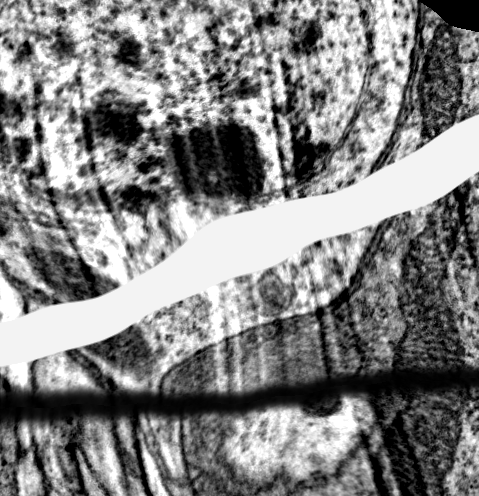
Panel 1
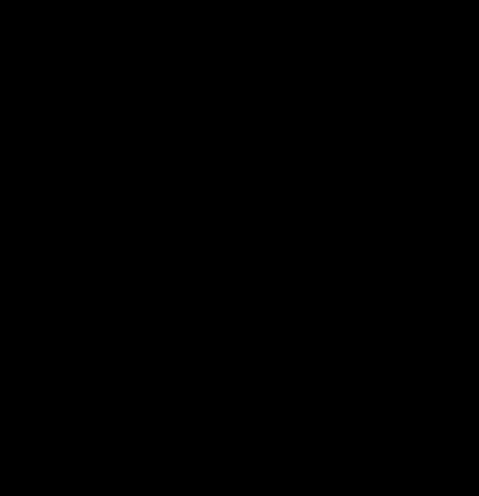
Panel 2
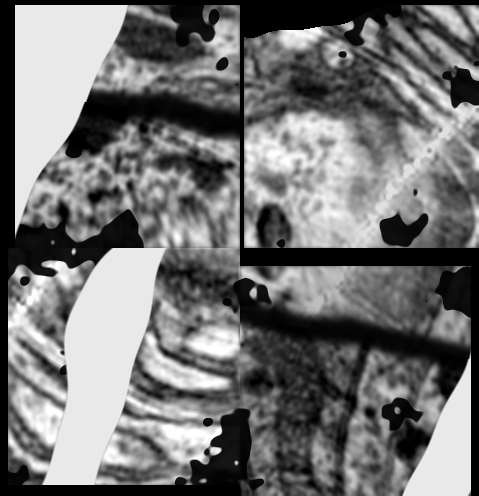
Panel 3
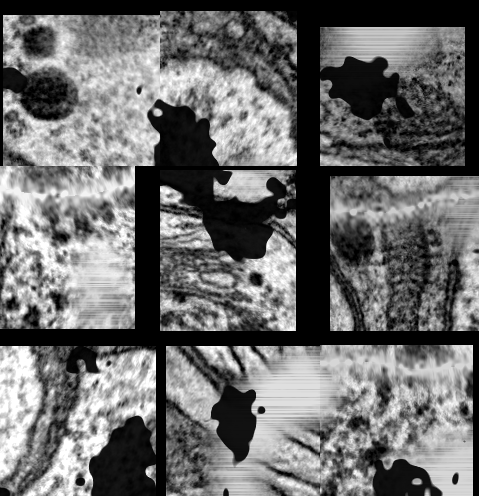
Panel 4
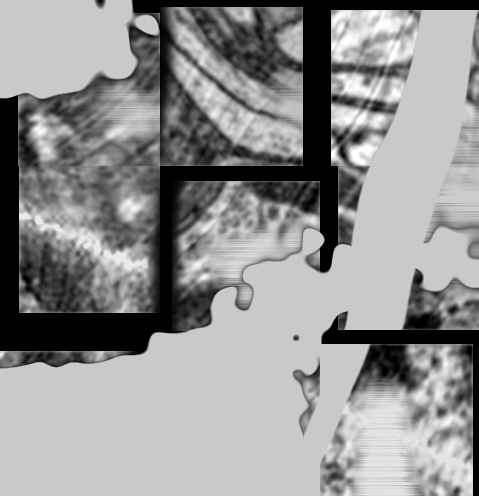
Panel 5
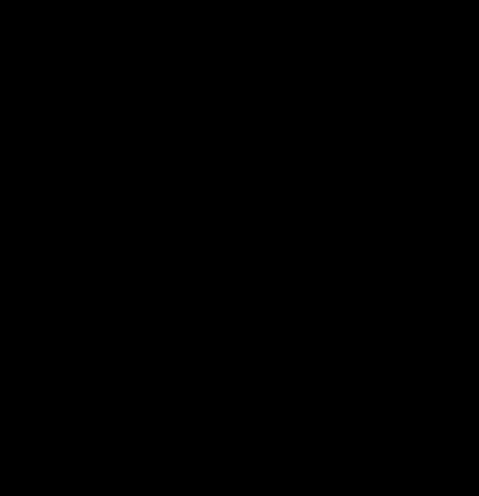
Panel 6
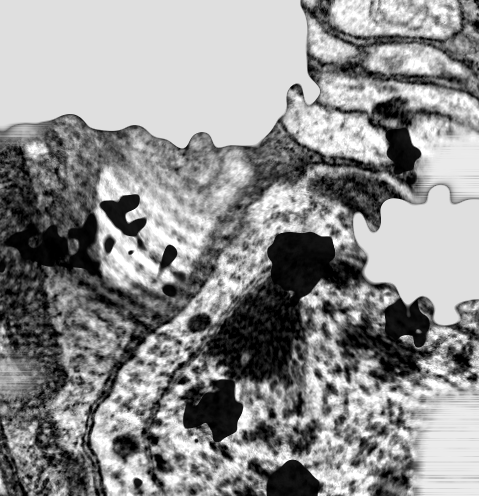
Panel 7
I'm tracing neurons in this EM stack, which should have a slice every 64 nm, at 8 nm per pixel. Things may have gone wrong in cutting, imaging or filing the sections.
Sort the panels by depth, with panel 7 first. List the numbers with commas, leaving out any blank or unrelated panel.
7, 5, 1, 3, 4

